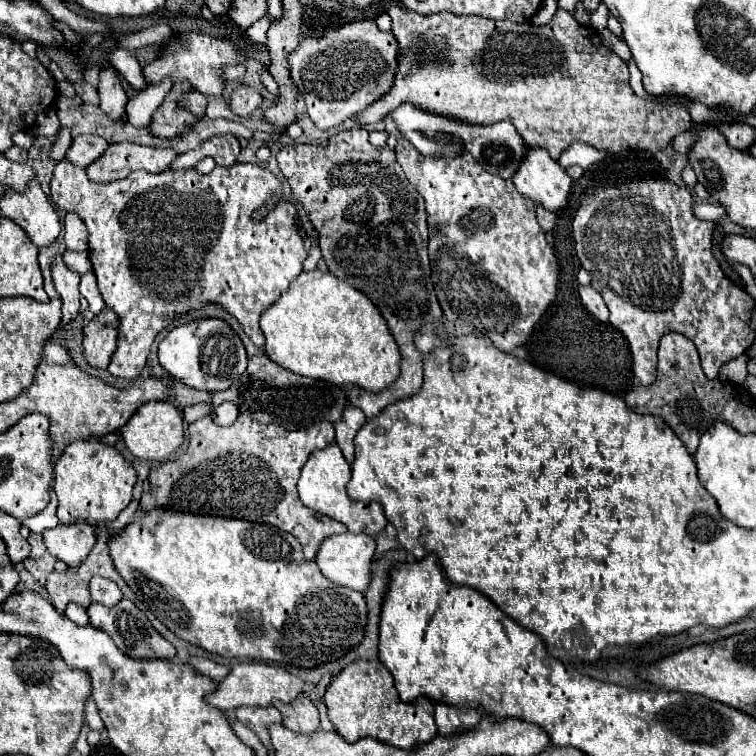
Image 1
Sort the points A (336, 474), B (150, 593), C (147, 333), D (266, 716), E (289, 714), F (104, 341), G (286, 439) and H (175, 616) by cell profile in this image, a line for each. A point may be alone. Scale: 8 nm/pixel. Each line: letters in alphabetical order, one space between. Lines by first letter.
A
B H
C
D
E
F
G

